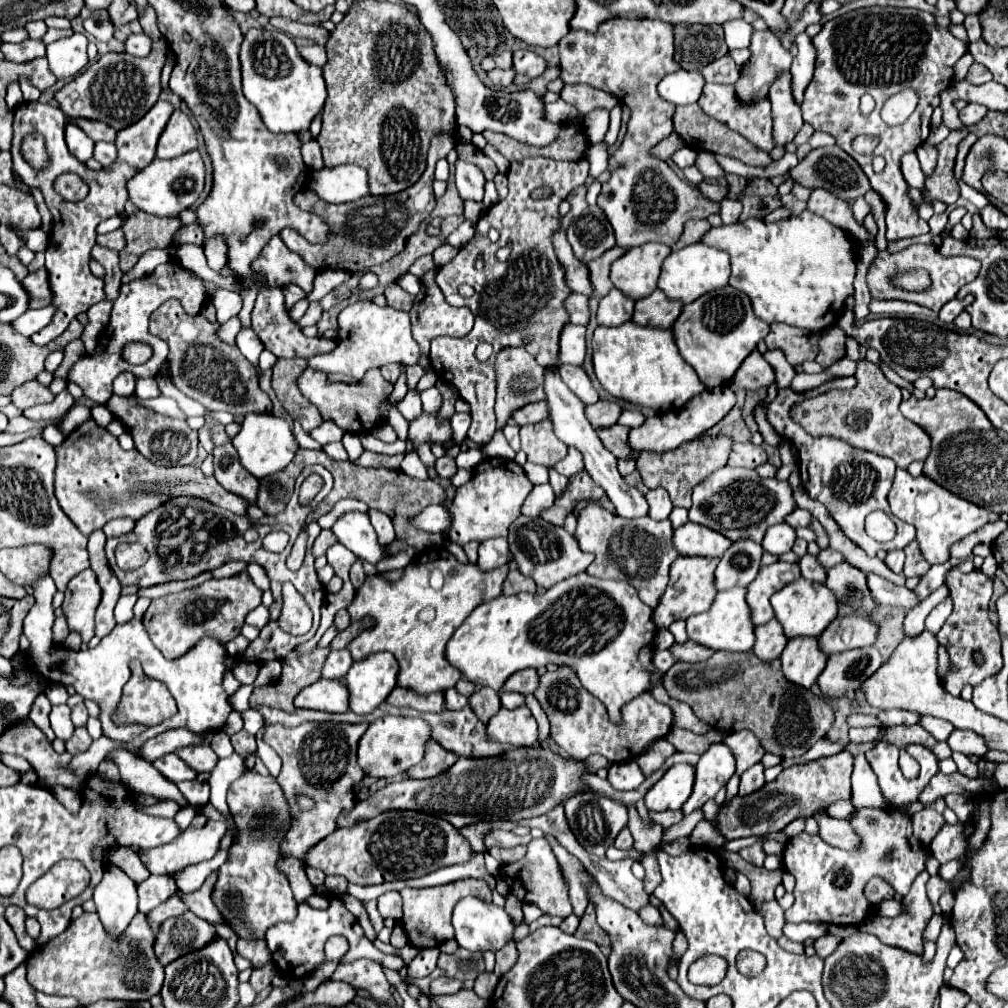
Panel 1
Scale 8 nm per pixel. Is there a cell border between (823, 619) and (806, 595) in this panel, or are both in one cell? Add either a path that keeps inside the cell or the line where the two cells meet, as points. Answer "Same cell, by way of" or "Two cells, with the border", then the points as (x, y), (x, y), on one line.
Same cell, by way of (818, 607)

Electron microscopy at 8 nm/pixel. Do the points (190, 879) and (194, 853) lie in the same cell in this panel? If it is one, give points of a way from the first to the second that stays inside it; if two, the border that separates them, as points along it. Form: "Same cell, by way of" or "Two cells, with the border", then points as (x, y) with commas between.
Two cells, with the border (172, 877), (176, 873), (182, 872), (186, 867), (212, 860), (214, 853), (219, 850)

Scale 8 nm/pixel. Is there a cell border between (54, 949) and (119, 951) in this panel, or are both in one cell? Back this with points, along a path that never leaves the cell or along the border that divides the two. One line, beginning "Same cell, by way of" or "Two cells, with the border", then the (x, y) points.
Same cell, by way of (85, 954)

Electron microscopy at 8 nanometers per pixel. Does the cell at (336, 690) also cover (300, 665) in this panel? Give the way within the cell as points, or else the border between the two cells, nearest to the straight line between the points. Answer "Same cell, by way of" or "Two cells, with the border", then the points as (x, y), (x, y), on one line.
Two cells, with the border (296, 707), (294, 701), (297, 694), (303, 688), (314, 684), (322, 677)

